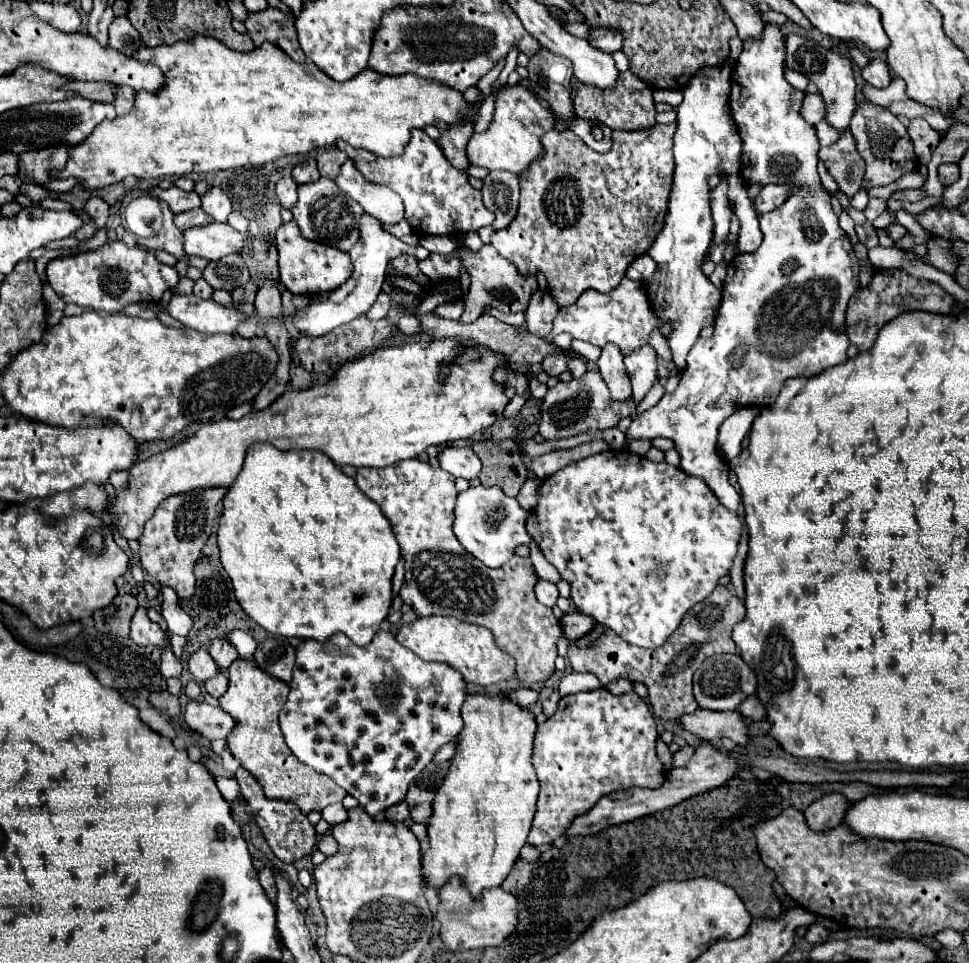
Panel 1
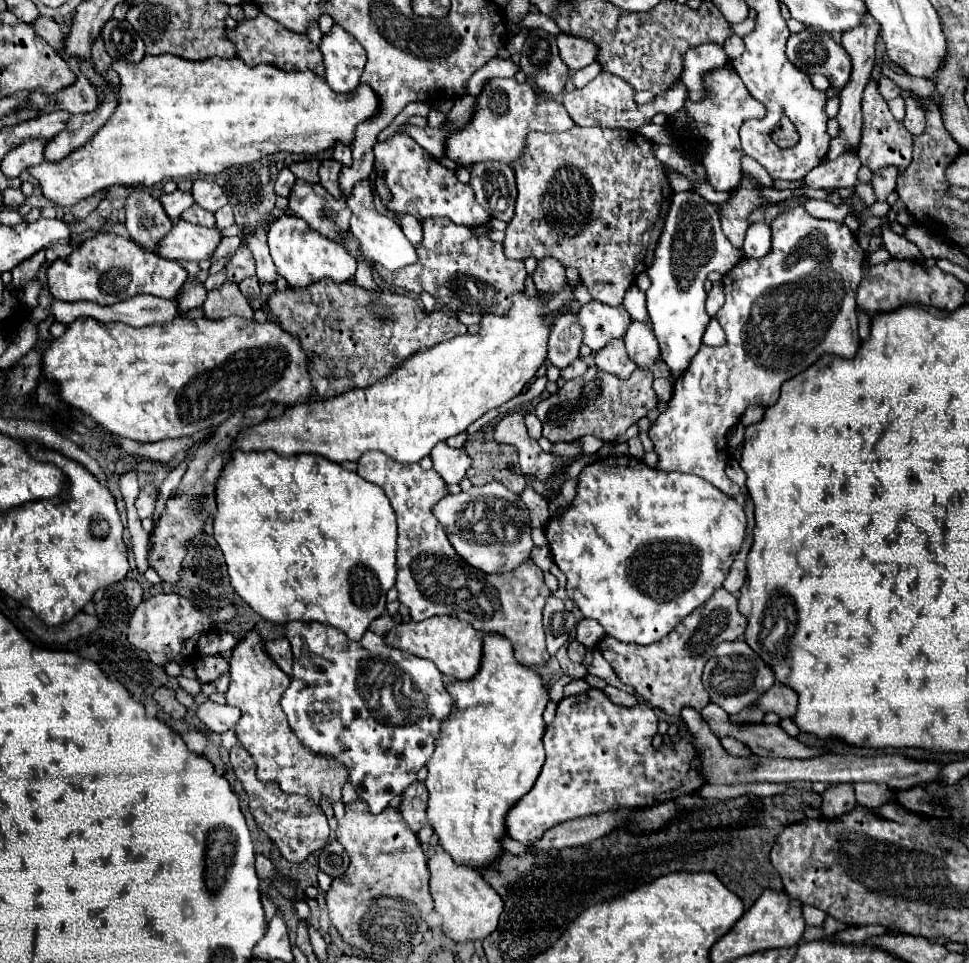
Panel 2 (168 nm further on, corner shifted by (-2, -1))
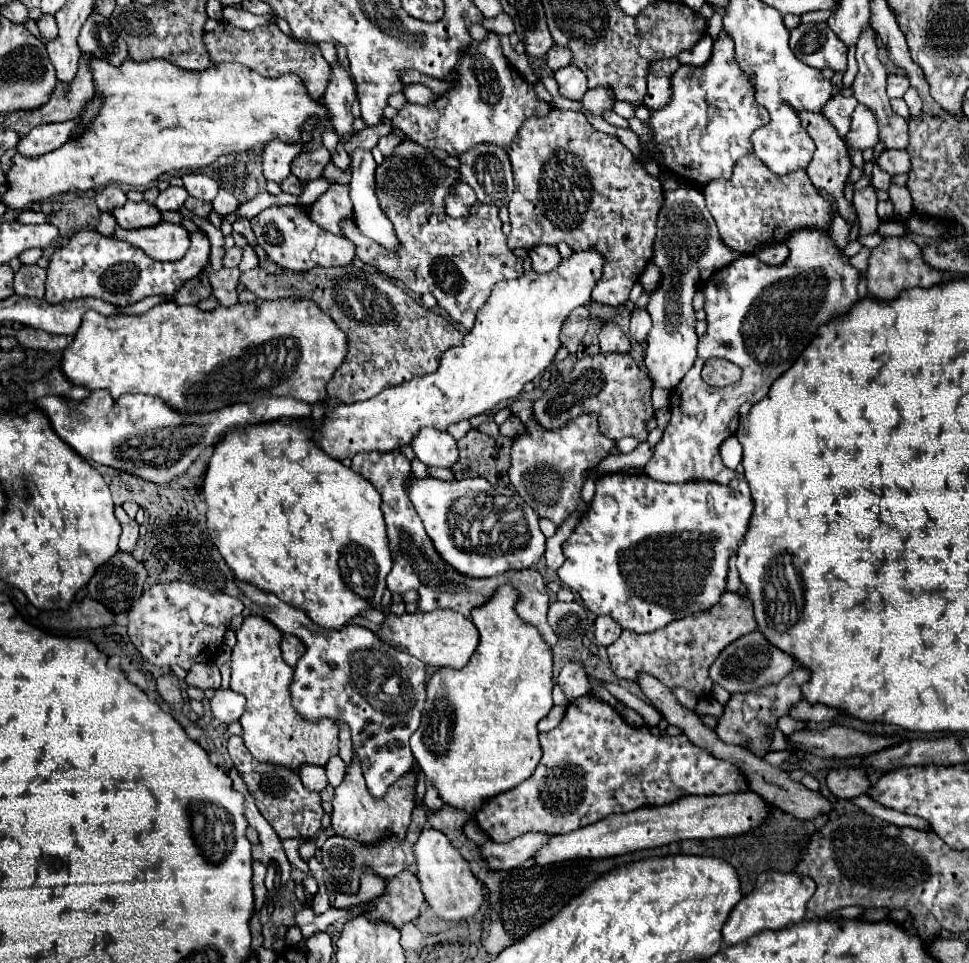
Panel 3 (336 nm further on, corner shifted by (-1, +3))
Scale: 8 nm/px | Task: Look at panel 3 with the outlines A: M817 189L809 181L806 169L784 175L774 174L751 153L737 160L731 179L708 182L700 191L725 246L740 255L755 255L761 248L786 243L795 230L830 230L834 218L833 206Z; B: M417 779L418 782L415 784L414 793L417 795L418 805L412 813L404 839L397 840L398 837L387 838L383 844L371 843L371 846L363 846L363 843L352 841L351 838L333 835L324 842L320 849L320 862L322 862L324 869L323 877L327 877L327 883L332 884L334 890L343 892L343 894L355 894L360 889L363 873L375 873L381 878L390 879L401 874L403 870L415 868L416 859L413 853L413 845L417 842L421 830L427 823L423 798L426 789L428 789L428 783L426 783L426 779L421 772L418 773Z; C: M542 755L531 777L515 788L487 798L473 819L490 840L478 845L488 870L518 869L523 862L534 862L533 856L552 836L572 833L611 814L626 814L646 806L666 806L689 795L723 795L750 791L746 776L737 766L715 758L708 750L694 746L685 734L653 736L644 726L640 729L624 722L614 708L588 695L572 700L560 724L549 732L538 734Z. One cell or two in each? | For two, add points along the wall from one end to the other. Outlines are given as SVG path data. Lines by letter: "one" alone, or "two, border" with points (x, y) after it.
A: one
B: one
C: two, border (552, 835), (541, 832), (526, 832), (513, 837), (508, 842), (497, 842), (490, 839)

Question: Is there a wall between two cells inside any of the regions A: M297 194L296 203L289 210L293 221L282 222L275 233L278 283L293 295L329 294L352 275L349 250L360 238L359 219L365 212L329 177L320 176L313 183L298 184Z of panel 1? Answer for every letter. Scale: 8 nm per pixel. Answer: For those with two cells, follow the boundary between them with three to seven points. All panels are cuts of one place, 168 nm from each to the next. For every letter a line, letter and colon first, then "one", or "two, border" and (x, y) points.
A: two, border (293, 221), (304, 237), (333, 245), (348, 252)

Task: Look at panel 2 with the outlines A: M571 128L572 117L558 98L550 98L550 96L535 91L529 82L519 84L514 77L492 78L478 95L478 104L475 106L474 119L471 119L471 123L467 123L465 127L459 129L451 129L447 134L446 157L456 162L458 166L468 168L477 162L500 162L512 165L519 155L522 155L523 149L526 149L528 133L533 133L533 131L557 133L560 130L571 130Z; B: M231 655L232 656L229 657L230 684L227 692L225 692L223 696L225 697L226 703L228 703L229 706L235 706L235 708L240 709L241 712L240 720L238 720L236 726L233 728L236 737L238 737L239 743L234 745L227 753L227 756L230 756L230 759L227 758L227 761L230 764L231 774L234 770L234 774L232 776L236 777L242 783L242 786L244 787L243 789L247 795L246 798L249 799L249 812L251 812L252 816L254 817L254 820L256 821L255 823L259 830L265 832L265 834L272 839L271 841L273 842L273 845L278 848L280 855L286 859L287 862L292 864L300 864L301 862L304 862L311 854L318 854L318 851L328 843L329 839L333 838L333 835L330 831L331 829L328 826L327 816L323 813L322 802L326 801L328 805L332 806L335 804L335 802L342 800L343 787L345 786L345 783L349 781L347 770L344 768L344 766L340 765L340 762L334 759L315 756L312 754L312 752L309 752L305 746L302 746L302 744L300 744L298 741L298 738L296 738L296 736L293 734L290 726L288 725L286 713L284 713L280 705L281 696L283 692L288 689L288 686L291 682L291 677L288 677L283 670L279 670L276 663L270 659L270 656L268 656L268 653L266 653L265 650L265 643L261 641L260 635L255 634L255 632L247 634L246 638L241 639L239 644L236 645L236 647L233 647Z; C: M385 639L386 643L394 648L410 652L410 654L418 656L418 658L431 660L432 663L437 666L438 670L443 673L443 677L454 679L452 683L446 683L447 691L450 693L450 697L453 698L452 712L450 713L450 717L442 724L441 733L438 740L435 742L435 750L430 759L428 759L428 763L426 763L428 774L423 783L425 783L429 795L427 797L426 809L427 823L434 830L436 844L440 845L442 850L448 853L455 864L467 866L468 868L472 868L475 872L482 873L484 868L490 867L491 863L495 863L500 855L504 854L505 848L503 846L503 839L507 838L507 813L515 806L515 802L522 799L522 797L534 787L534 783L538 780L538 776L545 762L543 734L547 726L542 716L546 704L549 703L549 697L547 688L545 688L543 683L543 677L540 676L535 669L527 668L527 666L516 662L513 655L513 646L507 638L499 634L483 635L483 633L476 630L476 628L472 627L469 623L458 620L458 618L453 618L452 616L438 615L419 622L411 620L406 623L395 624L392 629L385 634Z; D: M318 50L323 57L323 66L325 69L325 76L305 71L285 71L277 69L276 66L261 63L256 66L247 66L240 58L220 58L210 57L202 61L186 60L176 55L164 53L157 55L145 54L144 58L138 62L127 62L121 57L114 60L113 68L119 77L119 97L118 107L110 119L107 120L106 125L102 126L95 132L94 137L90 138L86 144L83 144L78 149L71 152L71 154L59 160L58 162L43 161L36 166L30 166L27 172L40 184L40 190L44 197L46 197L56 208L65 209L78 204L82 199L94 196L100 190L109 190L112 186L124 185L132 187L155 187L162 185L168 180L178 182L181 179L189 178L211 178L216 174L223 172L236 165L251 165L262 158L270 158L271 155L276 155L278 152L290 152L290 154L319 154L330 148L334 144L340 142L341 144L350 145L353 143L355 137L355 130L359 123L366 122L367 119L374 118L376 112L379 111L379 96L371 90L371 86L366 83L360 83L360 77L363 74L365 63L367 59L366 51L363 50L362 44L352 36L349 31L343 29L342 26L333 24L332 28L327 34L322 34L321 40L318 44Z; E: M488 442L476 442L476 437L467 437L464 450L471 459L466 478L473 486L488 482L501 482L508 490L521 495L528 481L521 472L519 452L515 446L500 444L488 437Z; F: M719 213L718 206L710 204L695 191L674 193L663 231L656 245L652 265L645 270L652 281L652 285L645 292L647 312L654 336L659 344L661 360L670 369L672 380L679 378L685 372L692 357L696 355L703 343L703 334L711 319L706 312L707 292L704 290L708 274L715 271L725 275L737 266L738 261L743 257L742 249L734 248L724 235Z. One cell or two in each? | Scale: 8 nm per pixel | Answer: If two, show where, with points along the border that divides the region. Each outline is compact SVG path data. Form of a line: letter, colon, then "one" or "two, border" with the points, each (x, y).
A: one
B: two, border (238, 744), (253, 759), (259, 779), (274, 782), (286, 793), (307, 797), (321, 809)
C: two, border (483, 635), (479, 670), (470, 679), (454, 680)
D: two, border (325, 76), (327, 85), (340, 93), (348, 92), (361, 83)
E: one
F: one

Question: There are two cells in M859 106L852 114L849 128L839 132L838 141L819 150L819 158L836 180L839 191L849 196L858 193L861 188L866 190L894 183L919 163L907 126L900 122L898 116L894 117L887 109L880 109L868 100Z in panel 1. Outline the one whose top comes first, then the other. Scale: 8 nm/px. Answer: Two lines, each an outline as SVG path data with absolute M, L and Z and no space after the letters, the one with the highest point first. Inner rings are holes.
M864 100L862 105L857 106L852 114L849 128L855 143L858 154L865 161L866 172L862 181L863 189L870 189L880 185L888 185L898 181L905 173L915 169L919 163L914 152L912 140L908 136L907 126L900 122L899 117L888 113L887 109L880 109L880 106Z
M850 128L841 130L839 132L840 138L834 142L831 146L822 147L819 150L819 158L824 161L828 173L833 177L837 185L839 185L839 191L849 196L858 193L862 188L862 181L866 172L865 161L861 155L858 154L855 137L852 136Z

